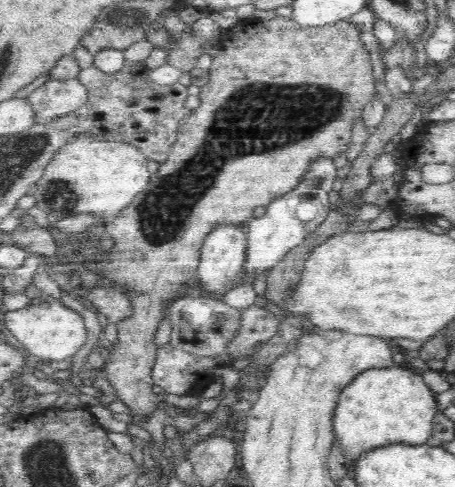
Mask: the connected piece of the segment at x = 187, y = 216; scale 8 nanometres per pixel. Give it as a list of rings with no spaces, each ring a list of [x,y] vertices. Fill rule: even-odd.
[[[254,16],[247,19],[240,20],[236,25],[224,32],[223,39],[219,42],[218,54],[213,56],[212,66],[209,68],[209,81],[200,87],[199,98],[200,105],[191,111],[181,126],[177,129],[177,139],[170,152],[168,158],[158,167],[156,173],[151,174],[148,186],[136,195],[133,202],[122,210],[116,218],[104,223],[104,230],[114,238],[116,241],[115,247],[99,261],[87,262],[87,268],[99,268],[99,272],[128,291],[128,298],[132,301],[132,316],[126,320],[120,320],[116,323],[117,326],[117,344],[105,344],[103,349],[110,350],[110,358],[108,363],[105,363],[105,376],[109,380],[118,399],[130,408],[130,414],[135,419],[136,425],[143,426],[141,419],[146,419],[146,422],[154,416],[154,412],[159,411],[158,399],[156,394],[151,391],[153,380],[151,377],[151,370],[157,359],[158,348],[154,344],[153,336],[156,329],[159,327],[161,321],[166,317],[166,310],[168,304],[179,298],[179,292],[182,287],[186,286],[188,280],[194,280],[197,277],[198,262],[200,260],[200,250],[206,235],[217,224],[232,224],[238,226],[246,226],[253,218],[253,213],[258,206],[266,207],[272,200],[284,196],[286,192],[294,190],[302,176],[310,170],[310,166],[314,164],[316,158],[320,156],[327,156],[327,158],[334,158],[338,154],[342,154],[346,150],[346,146],[350,143],[352,138],[352,126],[356,122],[356,118],[363,114],[363,108],[374,98],[377,94],[377,85],[373,78],[373,70],[371,64],[371,57],[368,53],[364,43],[359,39],[360,31],[346,21],[336,21],[333,23],[324,24],[322,26],[310,26],[304,28],[297,22],[294,22],[292,17],[277,16],[270,20],[256,19]],[[278,88],[284,88],[284,98],[278,102]]]

